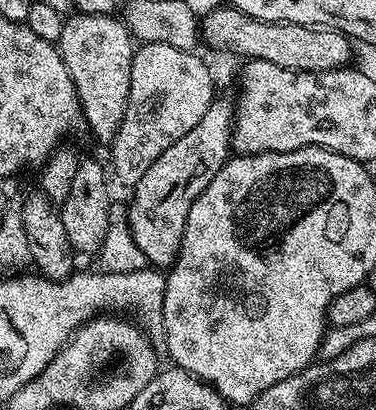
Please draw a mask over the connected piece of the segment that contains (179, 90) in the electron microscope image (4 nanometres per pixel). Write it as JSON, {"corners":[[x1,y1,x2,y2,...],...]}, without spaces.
{"corners":[[167,43,138,44,131,63,127,111,123,111,123,119,111,142,112,176,116,180,118,177,126,187,137,185,147,167,151,167,175,139,183,139,183,135,207,115,207,107,211,107,214,96,210,73,196,52,167,47]]}

